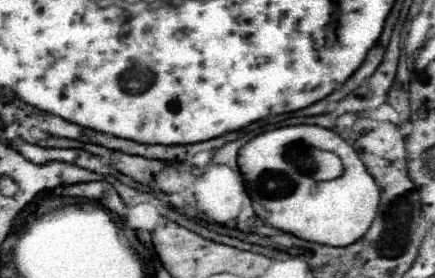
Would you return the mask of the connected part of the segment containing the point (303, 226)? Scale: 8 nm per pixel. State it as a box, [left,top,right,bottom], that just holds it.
[237,124,379,246]

